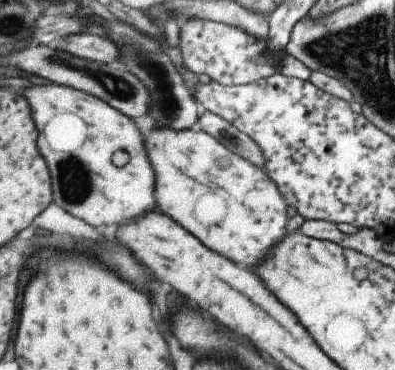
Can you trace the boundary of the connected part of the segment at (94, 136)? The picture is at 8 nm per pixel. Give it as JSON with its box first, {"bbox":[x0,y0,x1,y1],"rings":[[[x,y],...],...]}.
{"bbox":[21,84,154,228],"rings":[[[30,84],[21,90],[21,95],[29,105],[31,118],[38,133],[36,147],[45,159],[49,171],[52,202],[60,209],[88,225],[105,225],[110,228],[154,209],[152,169],[144,155],[142,137],[130,118],[112,109],[101,99],[64,84]]]}

